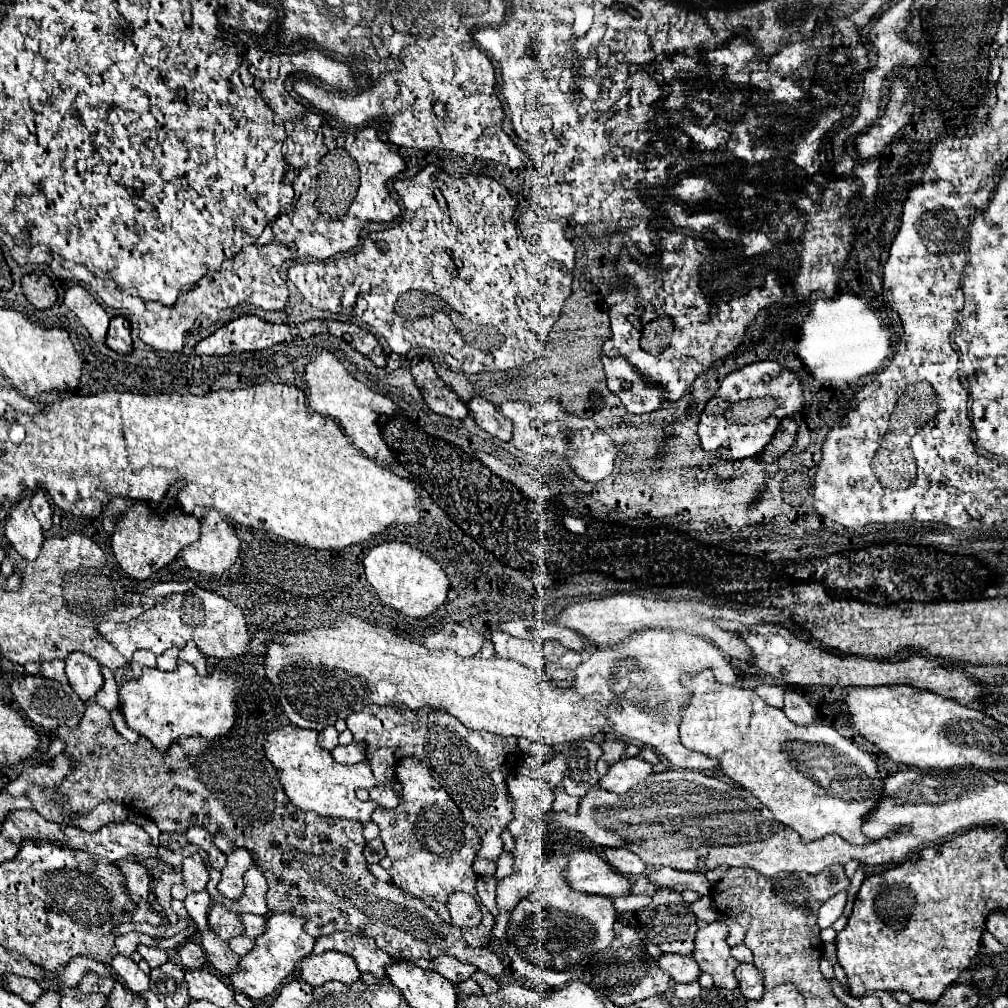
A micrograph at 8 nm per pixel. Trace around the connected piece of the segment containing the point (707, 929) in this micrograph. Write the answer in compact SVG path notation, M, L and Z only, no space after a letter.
M722 920L700 924L700 930L696 934L696 948L694 948L694 960L698 962L700 970L710 974L714 978L714 986L734 990L738 988L738 980L734 978L734 968L738 966L738 960L732 958L730 946L726 944L728 926L724 926Z

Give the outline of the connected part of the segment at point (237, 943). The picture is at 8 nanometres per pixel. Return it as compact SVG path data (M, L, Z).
M236 936L236 938L232 938L228 944L230 944L230 948L232 948L238 956L244 956L244 954L248 954L248 952L252 950L254 940L248 938L248 936Z

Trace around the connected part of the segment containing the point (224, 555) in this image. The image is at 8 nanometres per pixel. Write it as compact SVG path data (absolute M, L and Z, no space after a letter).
M208 510L206 516L200 518L200 538L192 544L188 544L182 552L180 558L184 560L184 564L194 570L194 572L204 572L204 574L220 574L224 570L228 570L236 558L238 558L238 550L240 550L240 540L236 538L234 528L216 512L216 510Z

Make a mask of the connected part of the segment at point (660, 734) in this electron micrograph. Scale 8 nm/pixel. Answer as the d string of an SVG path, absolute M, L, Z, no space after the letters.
M642 630L640 634L632 634L632 638L620 646L596 648L596 652L586 654L584 662L576 668L574 688L582 696L600 694L604 698L612 698L612 704L618 706L618 718L612 716L614 726L606 726L608 734L620 734L656 748L672 764L672 768L716 772L720 762L716 758L708 758L700 752L684 748L678 732L682 722L680 710L688 704L688 698L692 698L692 692L680 684L678 674L700 674L702 670L712 670L714 676L725 678L725 682L730 684L738 676L743 676L744 687L753 688L763 682L777 685L776 678L767 678L769 674L755 670L752 665L737 661L736 666L736 663L726 660L724 654L706 638L686 632Z

